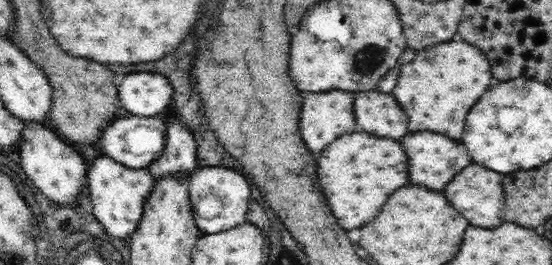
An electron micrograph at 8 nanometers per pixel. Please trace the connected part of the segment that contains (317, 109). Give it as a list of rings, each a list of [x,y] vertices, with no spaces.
[[[322,92],[322,94],[304,94],[304,106],[300,116],[300,132],[306,146],[320,158],[324,148],[340,138],[342,134],[354,132],[354,94],[352,92]]]

